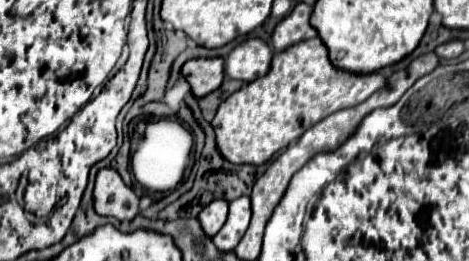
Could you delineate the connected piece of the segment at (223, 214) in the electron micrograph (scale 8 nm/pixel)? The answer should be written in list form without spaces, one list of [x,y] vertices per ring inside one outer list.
[[[215,199],[213,203],[209,203],[201,213],[199,213],[199,221],[203,231],[207,231],[207,235],[217,235],[219,229],[225,225],[227,221],[227,213],[229,213],[229,201],[225,199]]]

